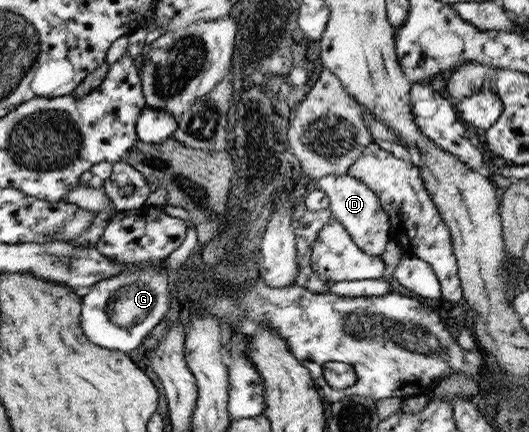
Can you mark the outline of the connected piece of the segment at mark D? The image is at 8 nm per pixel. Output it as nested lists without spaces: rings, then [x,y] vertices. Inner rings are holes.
[[[348,174],[323,177],[317,182],[317,188],[329,197],[328,208],[332,211],[332,216],[342,222],[356,245],[367,254],[381,257],[391,239],[391,228],[388,214],[382,210],[377,194],[364,182]]]

